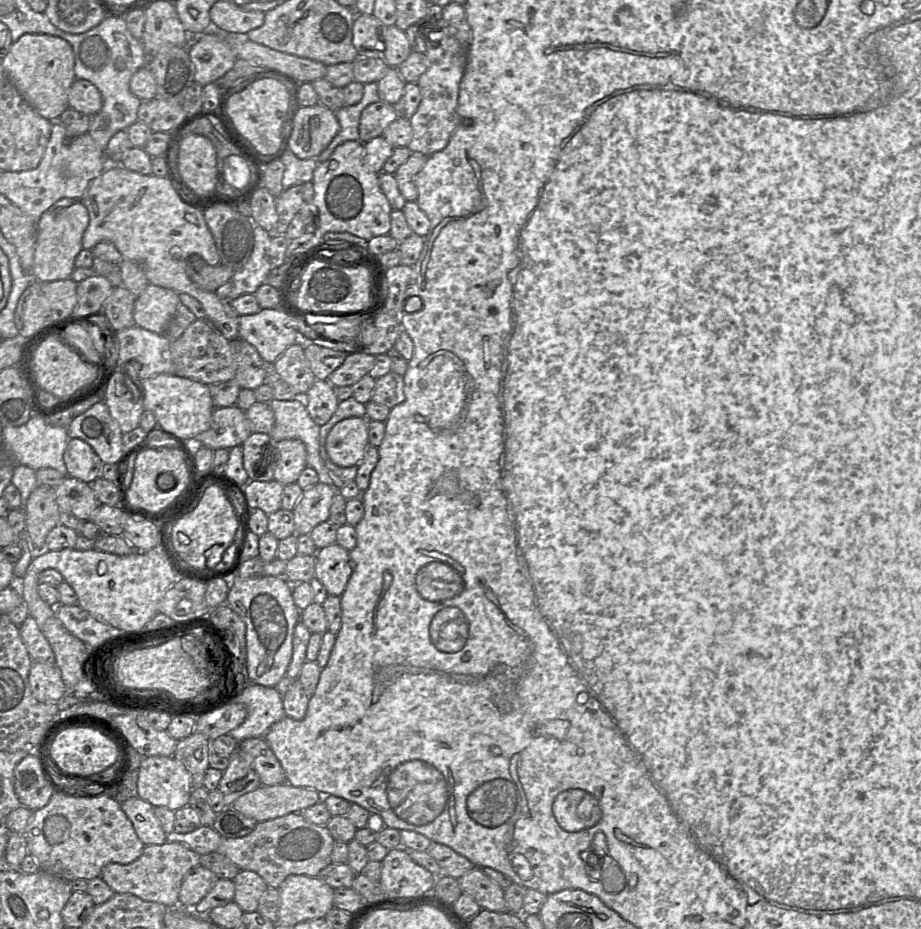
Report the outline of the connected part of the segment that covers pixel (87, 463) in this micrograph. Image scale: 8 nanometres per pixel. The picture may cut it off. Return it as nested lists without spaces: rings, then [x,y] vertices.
[[[70,438],[63,454],[68,475],[85,483],[92,483],[101,477],[104,465],[93,448],[85,441]]]

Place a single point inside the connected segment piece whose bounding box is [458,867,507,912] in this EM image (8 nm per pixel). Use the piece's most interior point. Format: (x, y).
(487, 893)

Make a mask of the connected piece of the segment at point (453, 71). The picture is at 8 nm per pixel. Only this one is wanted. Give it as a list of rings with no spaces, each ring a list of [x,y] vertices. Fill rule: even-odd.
[[[454,1],[443,7],[442,18],[438,20],[438,24],[424,26],[424,29],[430,33],[435,29],[440,29],[443,37],[439,42],[431,43],[431,47],[425,52],[428,67],[417,81],[421,101],[410,119],[412,138],[407,147],[411,152],[431,156],[448,145],[453,132],[459,125],[458,97],[472,42],[472,31],[464,6]]]

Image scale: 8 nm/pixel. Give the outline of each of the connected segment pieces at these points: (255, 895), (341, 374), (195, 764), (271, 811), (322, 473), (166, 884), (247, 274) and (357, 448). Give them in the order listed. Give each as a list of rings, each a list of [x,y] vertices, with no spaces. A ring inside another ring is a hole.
[[[240,870],[233,883],[234,902],[244,913],[257,911],[260,898],[268,888],[263,878],[254,871]]]
[[[363,351],[347,353],[343,363],[329,375],[328,381],[335,387],[352,386],[365,375],[369,375],[375,356]]]
[[[199,731],[178,740],[173,757],[186,767],[193,780],[193,789],[202,787],[209,766],[210,740]]]
[[[289,783],[261,785],[240,796],[233,808],[257,822],[272,820],[291,812],[301,812],[323,799],[317,790]]]
[[[272,399],[268,402],[275,415],[269,435],[275,442],[284,439],[301,440],[307,450],[307,465],[316,470],[319,482],[333,485],[329,470],[319,453],[320,427],[310,416],[304,399]]]
[[[180,842],[146,845],[138,859],[127,865],[107,864],[101,878],[115,894],[131,894],[144,901],[155,902],[169,908],[179,906],[178,895],[186,874],[200,865],[200,854]]]
[[[254,225],[251,255],[240,269],[234,271],[231,278],[232,289],[225,299],[232,301],[243,294],[254,294],[263,283],[266,283],[266,278],[271,271],[271,264],[267,259],[270,241],[268,231],[259,225]]]
[[[347,417],[337,422],[326,438],[326,450],[338,466],[359,465],[369,444],[369,419]]]

